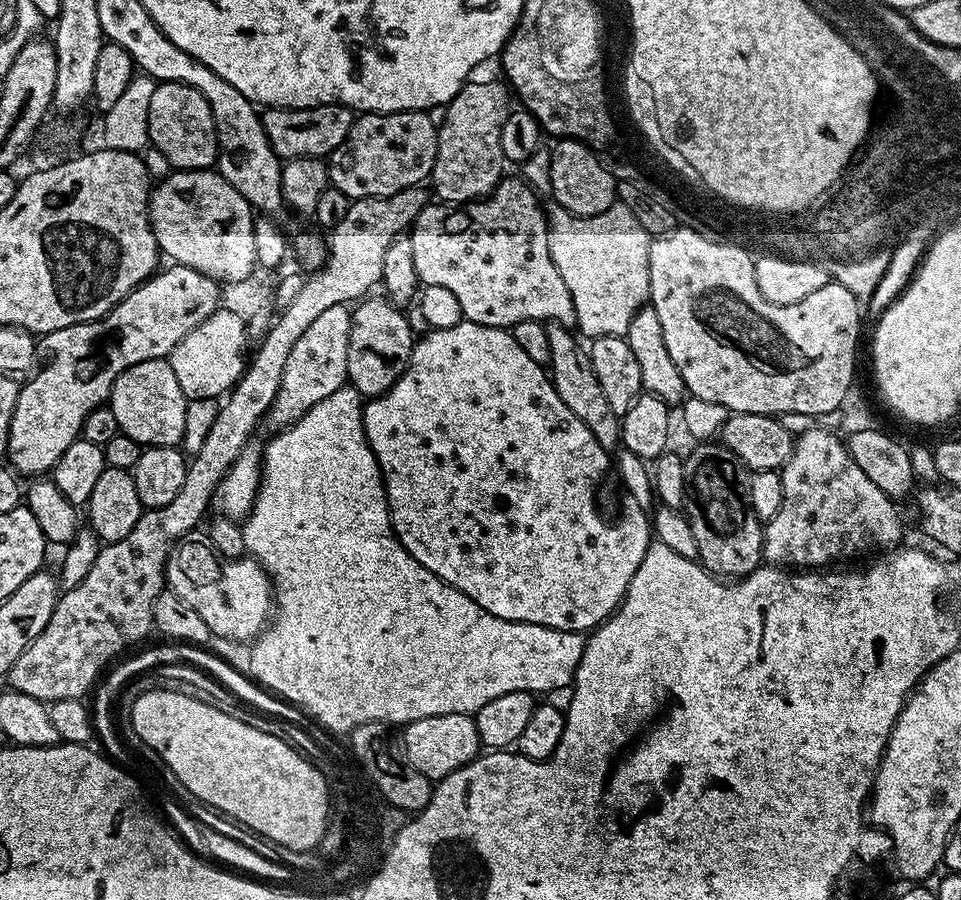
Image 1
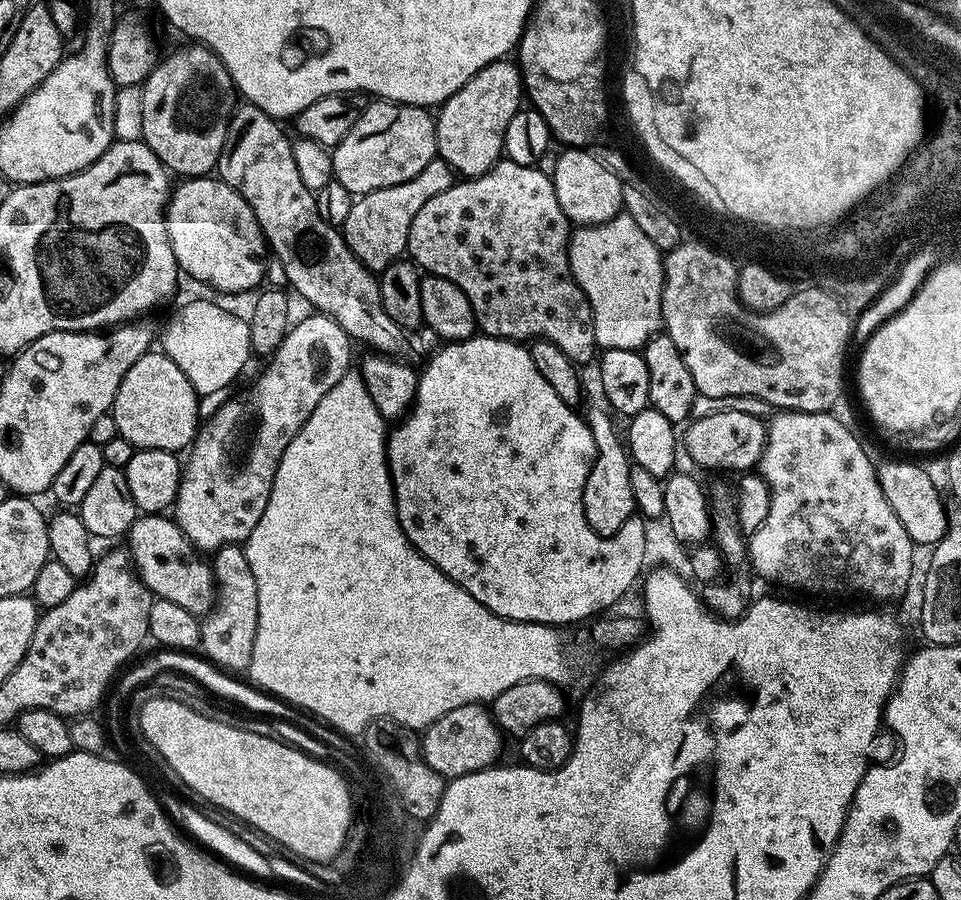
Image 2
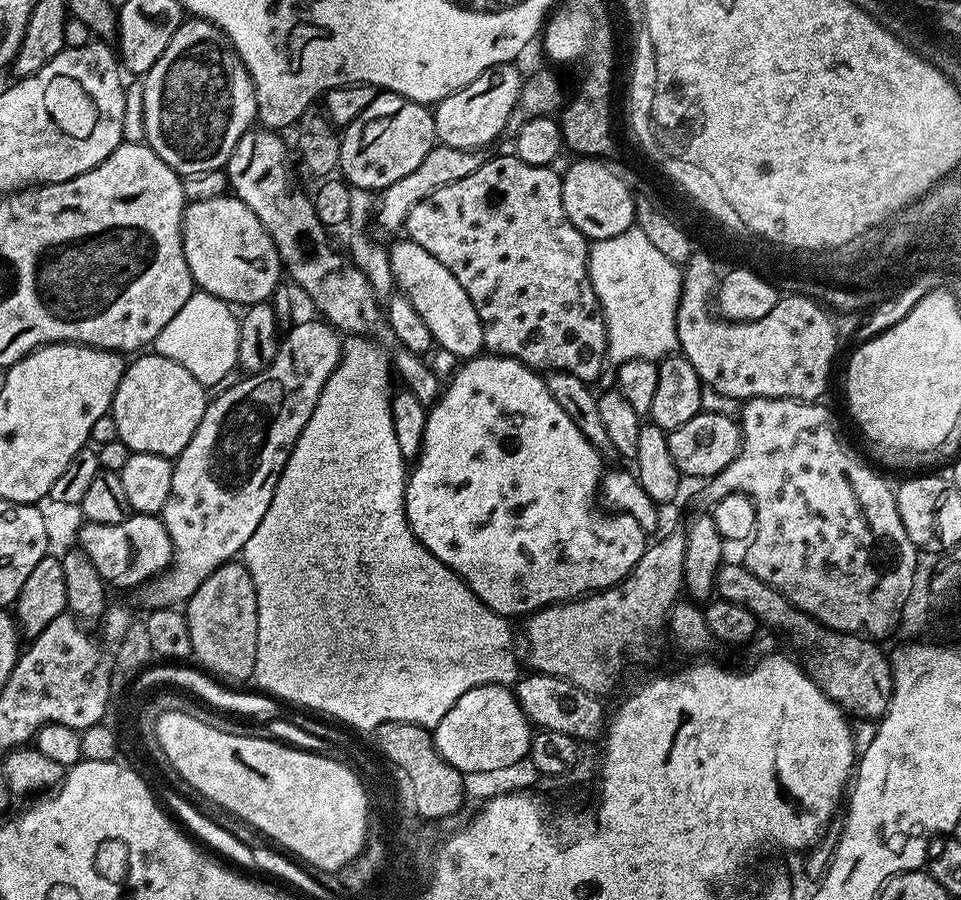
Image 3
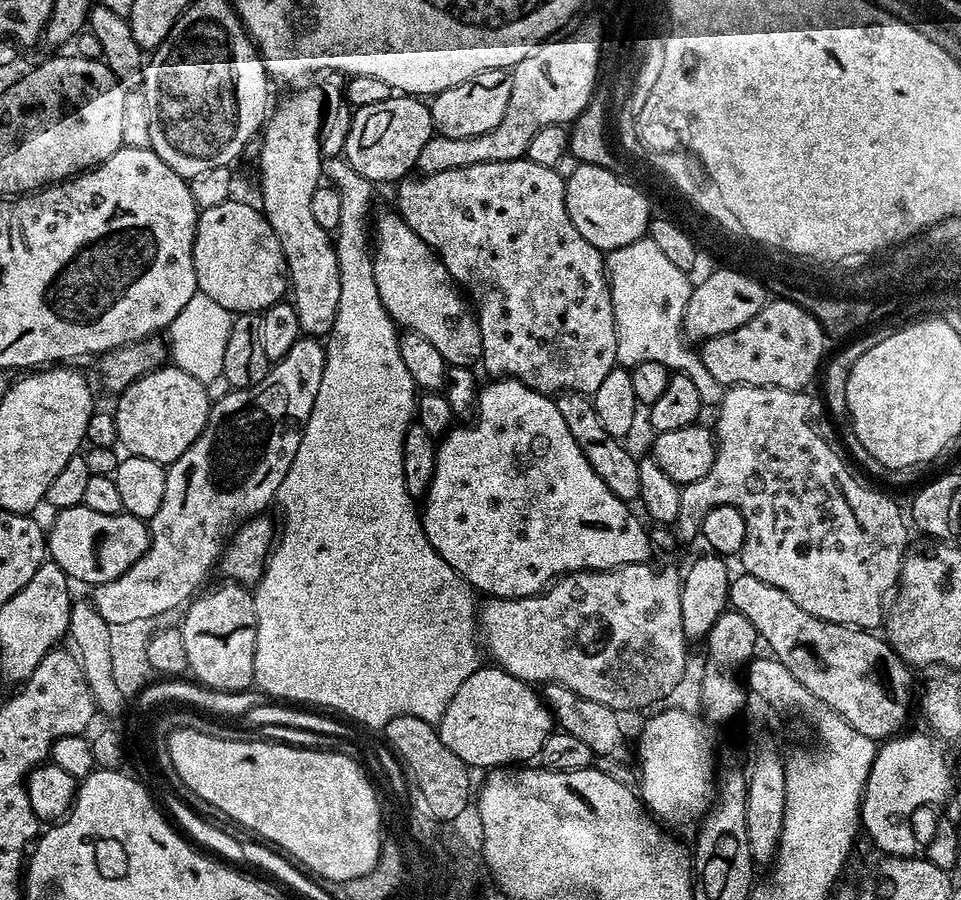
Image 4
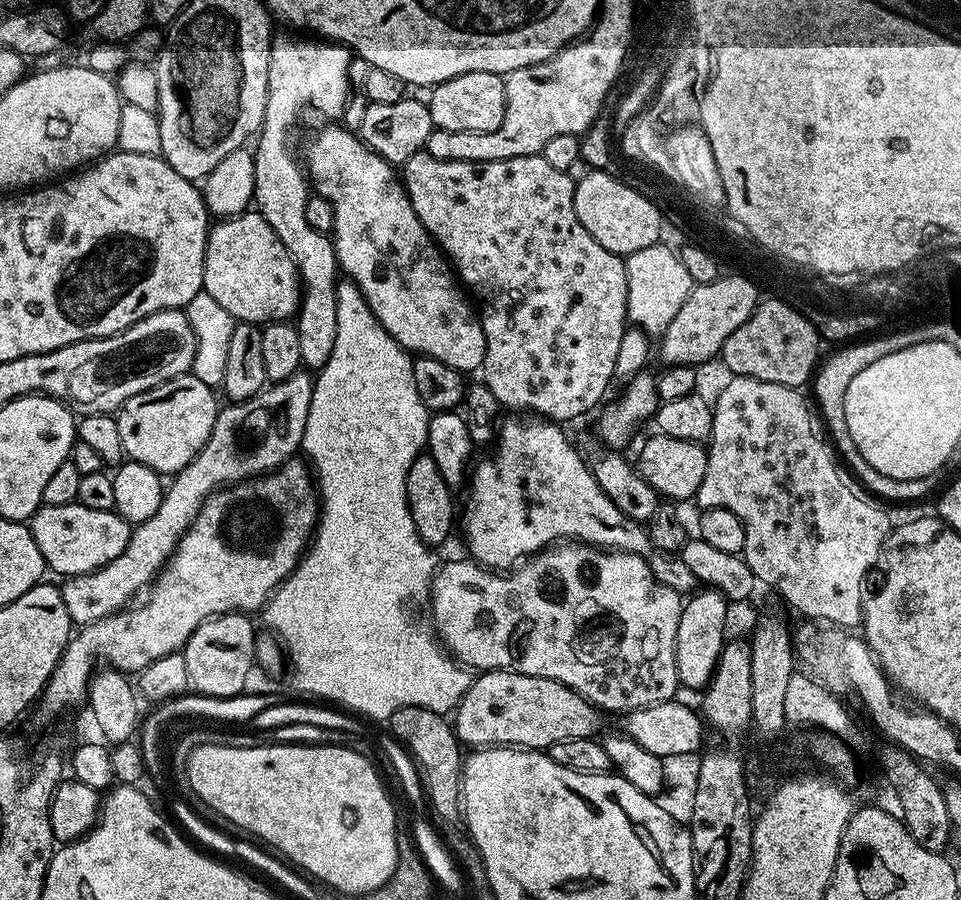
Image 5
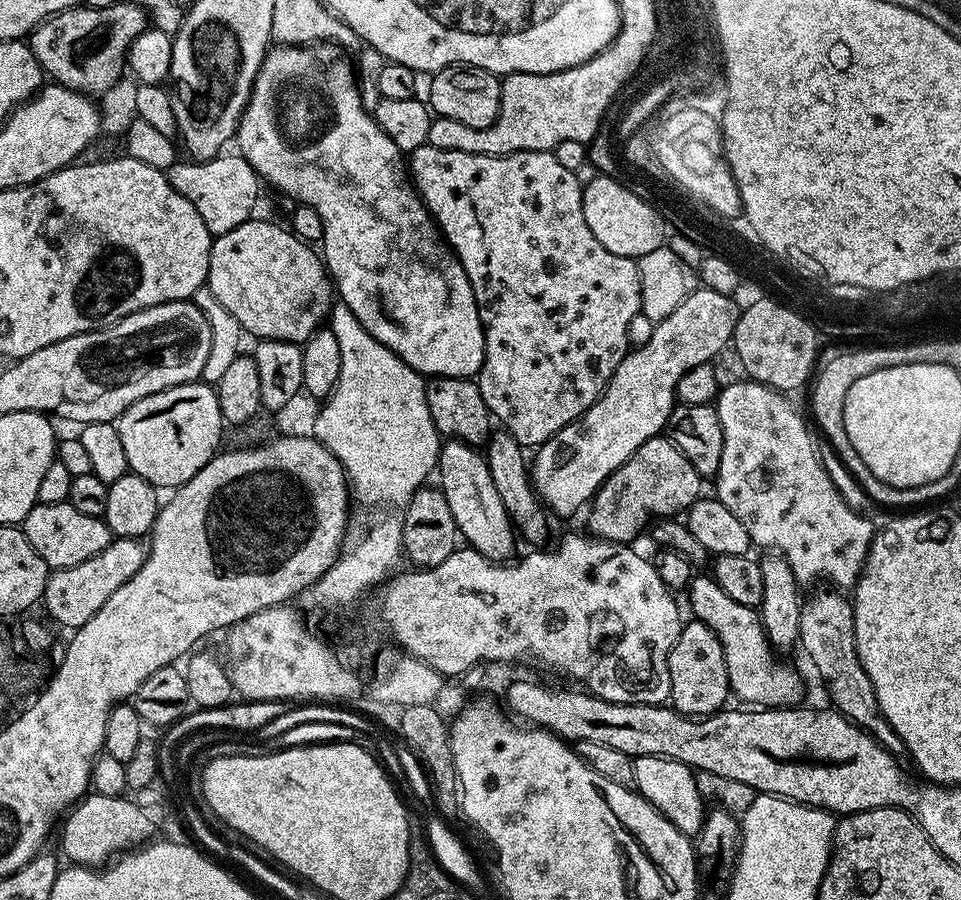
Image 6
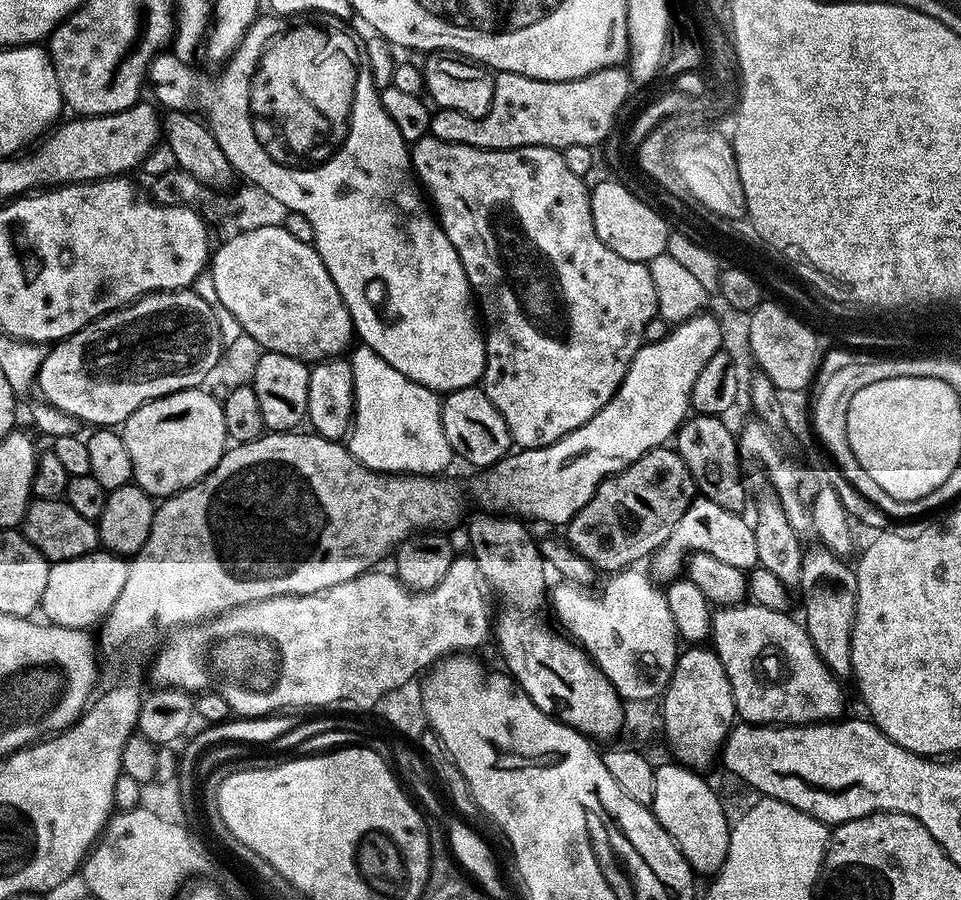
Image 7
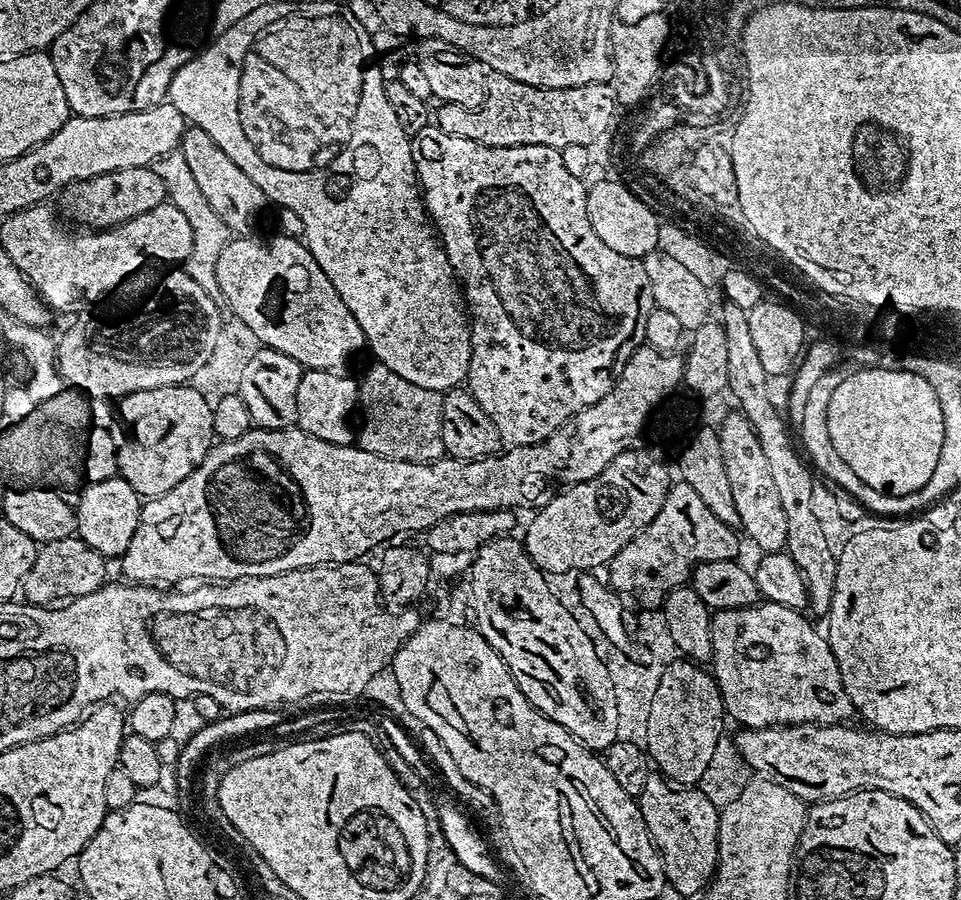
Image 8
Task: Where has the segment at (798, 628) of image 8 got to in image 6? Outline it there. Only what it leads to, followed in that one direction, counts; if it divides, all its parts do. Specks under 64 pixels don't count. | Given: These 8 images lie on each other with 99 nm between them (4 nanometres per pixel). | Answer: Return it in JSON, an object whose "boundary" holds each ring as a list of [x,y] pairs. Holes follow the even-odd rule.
{"boundary":[[[693,575],[686,589],[691,615],[701,620],[722,642],[722,654],[726,658],[726,674],[731,695],[745,700],[748,706],[788,706],[800,692],[800,680],[788,664],[779,660],[777,649],[768,641],[760,613],[756,608],[743,605],[728,597],[711,575]]]}

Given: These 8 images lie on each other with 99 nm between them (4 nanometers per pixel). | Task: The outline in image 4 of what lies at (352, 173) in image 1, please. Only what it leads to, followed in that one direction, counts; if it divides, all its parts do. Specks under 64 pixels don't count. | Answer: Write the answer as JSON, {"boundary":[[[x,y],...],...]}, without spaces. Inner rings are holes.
{"boundary":[[[394,94],[386,98],[386,102],[353,111],[350,134],[346,134],[342,155],[358,174],[362,174],[362,178],[372,181],[373,185],[391,185],[405,179],[416,168],[422,146],[426,146],[433,135],[431,107],[415,96]]]}

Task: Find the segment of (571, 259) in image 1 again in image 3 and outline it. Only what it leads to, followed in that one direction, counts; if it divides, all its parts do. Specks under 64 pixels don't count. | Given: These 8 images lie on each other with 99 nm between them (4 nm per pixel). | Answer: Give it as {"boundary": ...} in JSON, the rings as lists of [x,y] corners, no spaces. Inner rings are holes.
{"boundary":[[[633,226],[622,234],[614,234],[614,238],[591,241],[588,249],[588,277],[600,303],[600,313],[604,316],[608,335],[606,360],[609,365],[618,366],[634,358],[659,362],[677,351],[676,315],[682,302],[682,268],[666,258],[640,228]]]}

